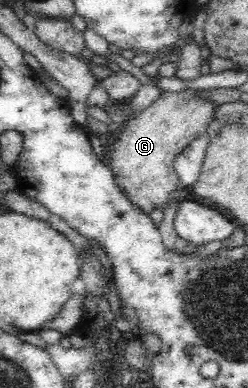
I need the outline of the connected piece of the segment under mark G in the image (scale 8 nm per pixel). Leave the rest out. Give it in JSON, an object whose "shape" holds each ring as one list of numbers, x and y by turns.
{"shape":[[182,90,162,92,161,96,148,106,138,112,136,116,129,118,123,124,123,128,119,134,118,141,112,144,112,154,109,168,116,176,116,183,124,189,124,193,128,193,128,199,136,205,140,205,140,209,144,213,149,213,154,208,161,208,167,203,172,196,174,190,180,188,178,176,174,169,176,156,188,146,194,138,202,136,206,133,208,126,216,121,215,110,217,104,208,100,201,100,199,95,203,90]]}

